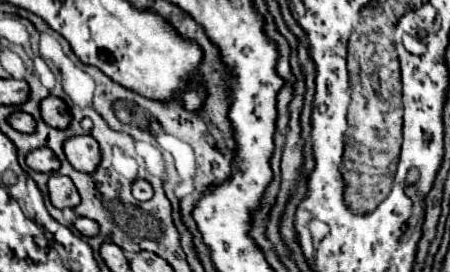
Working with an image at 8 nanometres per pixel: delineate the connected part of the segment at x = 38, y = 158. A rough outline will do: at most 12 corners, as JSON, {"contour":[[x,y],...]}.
{"contour":[[37,148],[25,162],[29,168],[47,174],[57,172],[61,162],[53,150]]}

